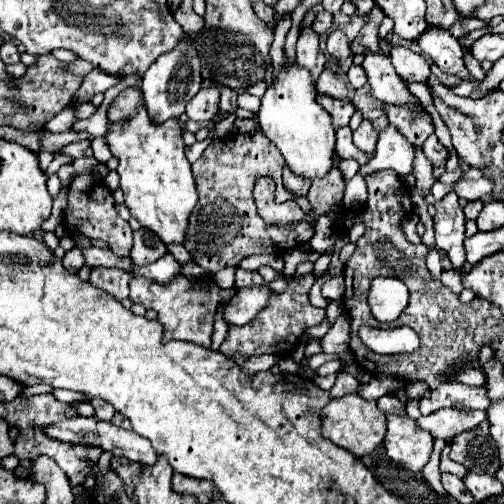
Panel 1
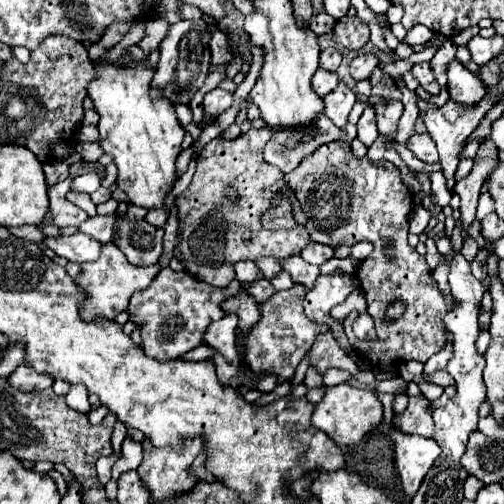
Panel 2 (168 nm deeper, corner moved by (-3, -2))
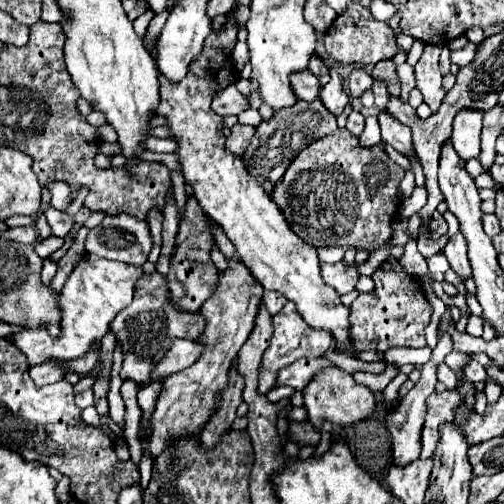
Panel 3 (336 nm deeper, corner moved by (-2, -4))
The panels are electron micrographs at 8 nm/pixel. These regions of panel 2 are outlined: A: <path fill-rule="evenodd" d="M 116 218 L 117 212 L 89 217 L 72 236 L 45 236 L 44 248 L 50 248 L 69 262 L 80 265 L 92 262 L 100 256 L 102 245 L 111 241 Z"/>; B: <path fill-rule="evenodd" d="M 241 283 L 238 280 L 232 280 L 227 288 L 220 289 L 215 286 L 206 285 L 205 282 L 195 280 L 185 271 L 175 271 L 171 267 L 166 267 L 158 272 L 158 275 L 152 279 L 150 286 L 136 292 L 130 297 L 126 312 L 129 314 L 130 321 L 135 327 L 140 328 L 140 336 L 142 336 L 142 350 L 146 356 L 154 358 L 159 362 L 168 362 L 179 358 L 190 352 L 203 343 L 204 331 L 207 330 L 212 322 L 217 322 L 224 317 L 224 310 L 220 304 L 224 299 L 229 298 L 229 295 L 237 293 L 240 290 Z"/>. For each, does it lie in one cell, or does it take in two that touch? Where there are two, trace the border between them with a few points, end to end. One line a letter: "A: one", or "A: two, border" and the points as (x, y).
A: two, border (79, 231), (91, 235), (102, 244)
B: one

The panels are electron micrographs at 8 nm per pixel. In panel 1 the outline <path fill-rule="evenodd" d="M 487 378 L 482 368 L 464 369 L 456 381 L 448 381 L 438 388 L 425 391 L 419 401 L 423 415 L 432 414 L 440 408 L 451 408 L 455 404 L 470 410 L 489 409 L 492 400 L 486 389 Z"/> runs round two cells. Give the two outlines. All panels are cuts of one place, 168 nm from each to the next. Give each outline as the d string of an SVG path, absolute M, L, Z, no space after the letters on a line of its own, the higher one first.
M481 367L464 369L464 371L458 375L457 381L468 386L486 387L487 384L485 372L483 372Z
M457 380L445 382L438 388L425 391L419 401L423 415L432 414L440 408L454 407L455 404L464 405L470 410L486 411L491 403L486 387L468 386Z

